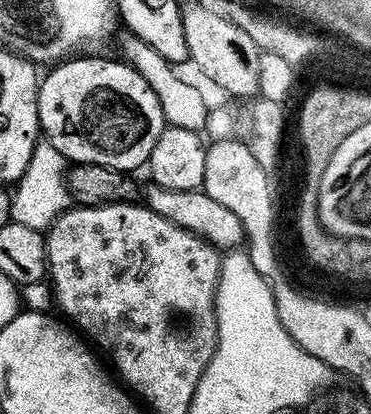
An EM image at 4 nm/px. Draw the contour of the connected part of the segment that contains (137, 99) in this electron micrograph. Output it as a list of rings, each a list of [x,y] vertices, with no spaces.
[[[67,58],[65,61],[59,62],[57,65],[51,66],[50,71],[45,72],[44,78],[38,85],[38,126],[44,139],[56,147],[63,157],[71,164],[76,163],[95,163],[96,165],[104,165],[111,167],[117,171],[134,173],[137,167],[145,168],[150,159],[152,149],[156,146],[163,130],[168,126],[165,115],[162,112],[160,101],[157,100],[156,93],[149,87],[144,77],[136,68],[130,67],[128,63],[114,59],[74,59]]]

